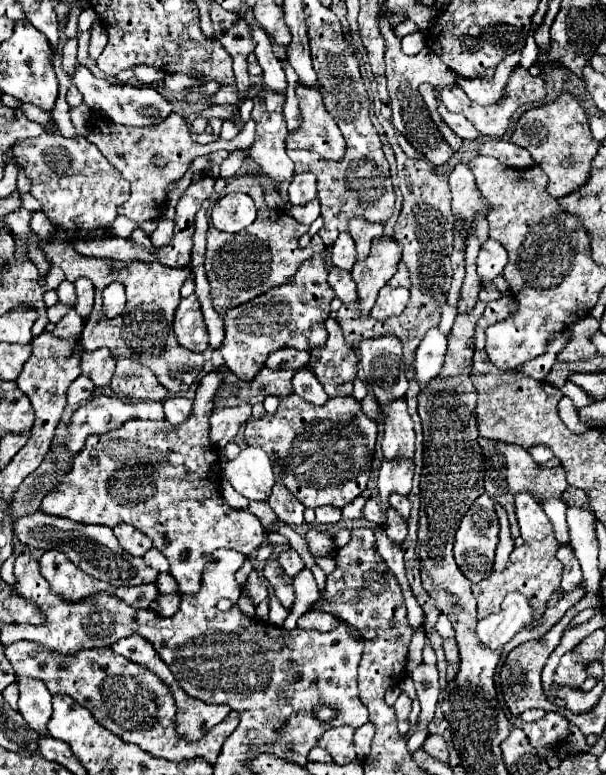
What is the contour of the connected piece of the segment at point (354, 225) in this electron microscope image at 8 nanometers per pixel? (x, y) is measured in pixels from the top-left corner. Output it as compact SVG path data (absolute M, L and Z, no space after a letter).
M353 218L349 222L349 234L355 240L357 246L357 262L365 260L371 248L371 242L379 236L383 236L383 224L371 224L363 218Z

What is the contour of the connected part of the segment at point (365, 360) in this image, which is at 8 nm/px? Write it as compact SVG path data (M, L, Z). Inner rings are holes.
M395 336L363 340L359 344L359 362L367 384L381 404L387 400L405 398L407 378L401 354L401 342Z

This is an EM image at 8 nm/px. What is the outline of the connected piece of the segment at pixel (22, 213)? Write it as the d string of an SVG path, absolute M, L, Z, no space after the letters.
M15 210L15 212L9 212L7 214L7 226L11 232L15 232L15 236L19 236L23 242L29 244L29 258L31 262L37 264L39 268L39 274L47 274L49 272L49 262L47 258L43 256L43 252L39 250L39 238L31 232L29 228L29 218L31 218L31 212L29 210Z

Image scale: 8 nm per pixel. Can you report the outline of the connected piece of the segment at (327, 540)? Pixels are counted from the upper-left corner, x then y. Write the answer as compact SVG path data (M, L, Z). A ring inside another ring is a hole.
M309 530L305 538L307 538L307 544L309 544L309 552L313 556L333 556L335 550L337 550L335 544L333 544L333 538L329 534Z

